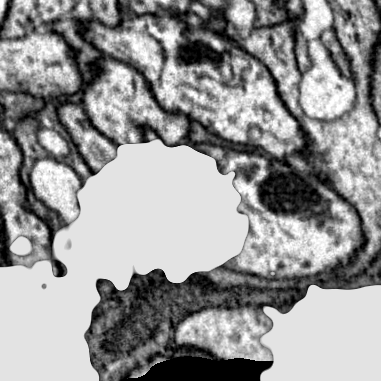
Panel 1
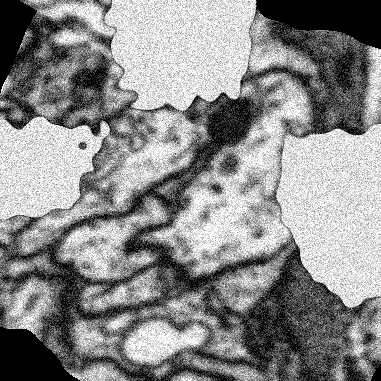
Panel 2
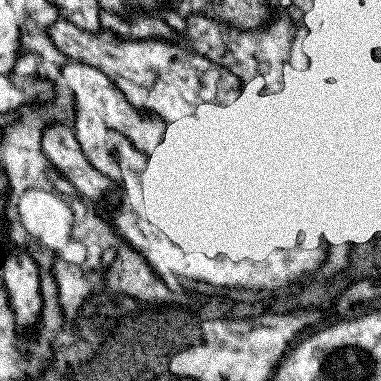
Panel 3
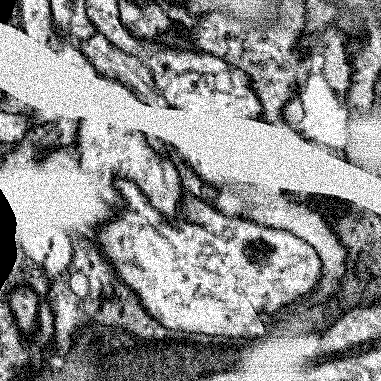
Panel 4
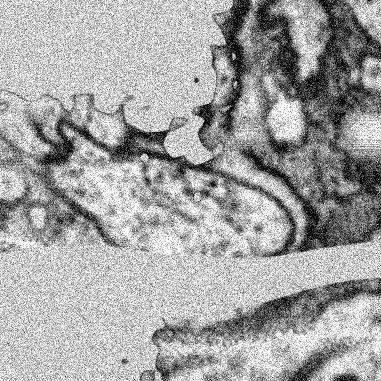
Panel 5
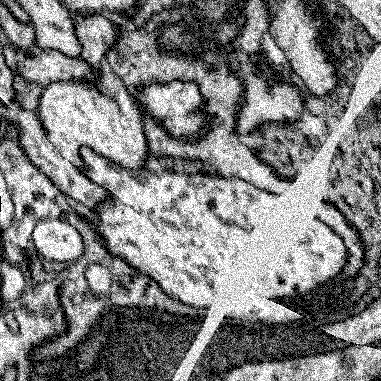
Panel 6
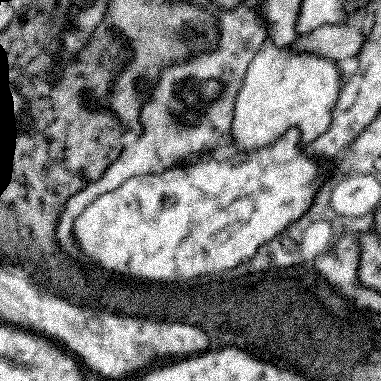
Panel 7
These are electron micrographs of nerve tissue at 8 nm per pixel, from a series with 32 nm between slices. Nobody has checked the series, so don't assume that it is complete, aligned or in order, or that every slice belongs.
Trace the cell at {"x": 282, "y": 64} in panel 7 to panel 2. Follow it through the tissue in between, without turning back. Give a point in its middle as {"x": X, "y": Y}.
{"x": 100, "y": 250}

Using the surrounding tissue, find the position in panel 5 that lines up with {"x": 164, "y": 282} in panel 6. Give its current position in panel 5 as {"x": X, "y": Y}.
{"x": 102, "y": 225}

